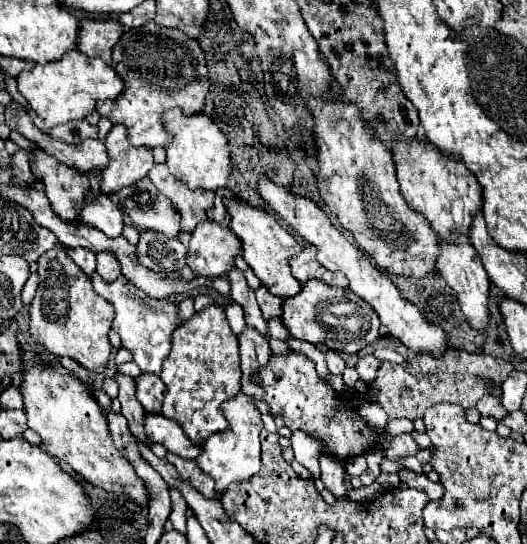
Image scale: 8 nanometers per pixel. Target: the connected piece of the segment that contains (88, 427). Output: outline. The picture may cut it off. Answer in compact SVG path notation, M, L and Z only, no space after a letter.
M30 367L22 371L20 393L24 399L28 427L40 435L48 455L70 465L70 469L82 475L88 483L94 483L112 495L122 495L140 507L148 505L150 497L144 481L136 475L128 459L124 459L114 447L106 415L80 379L64 369Z

